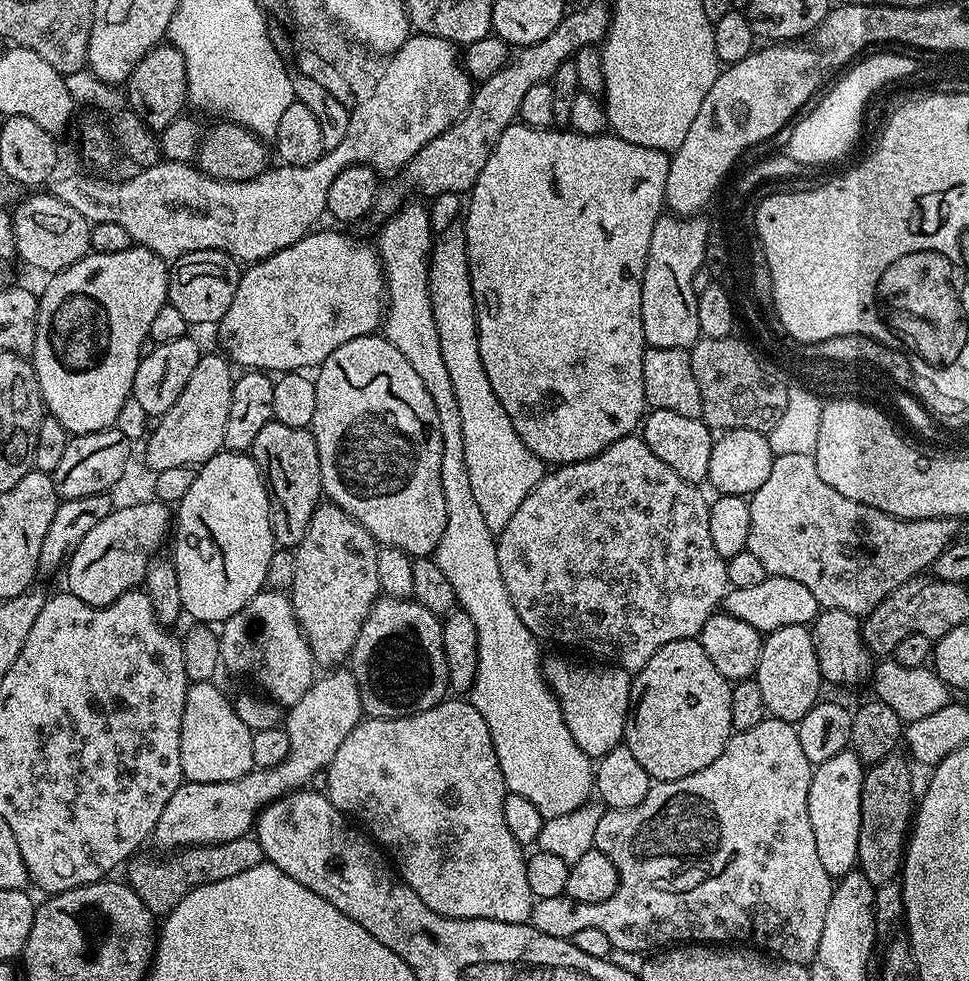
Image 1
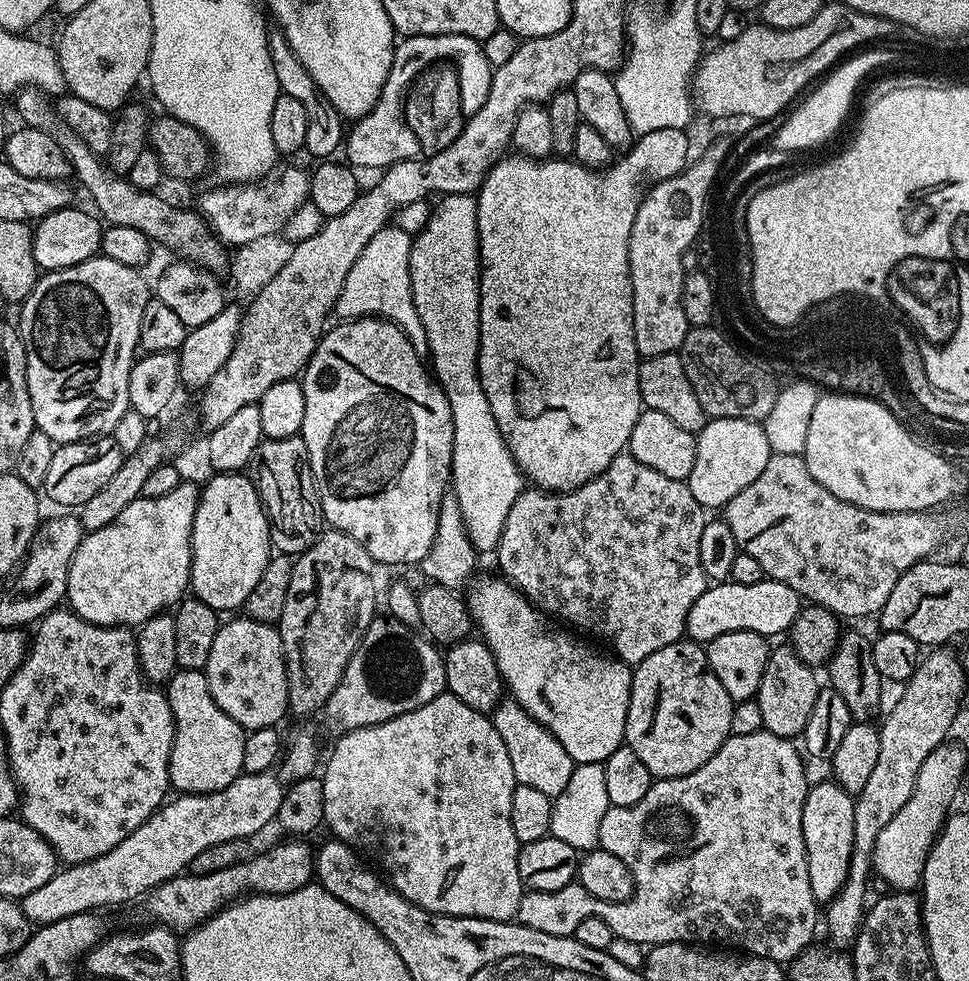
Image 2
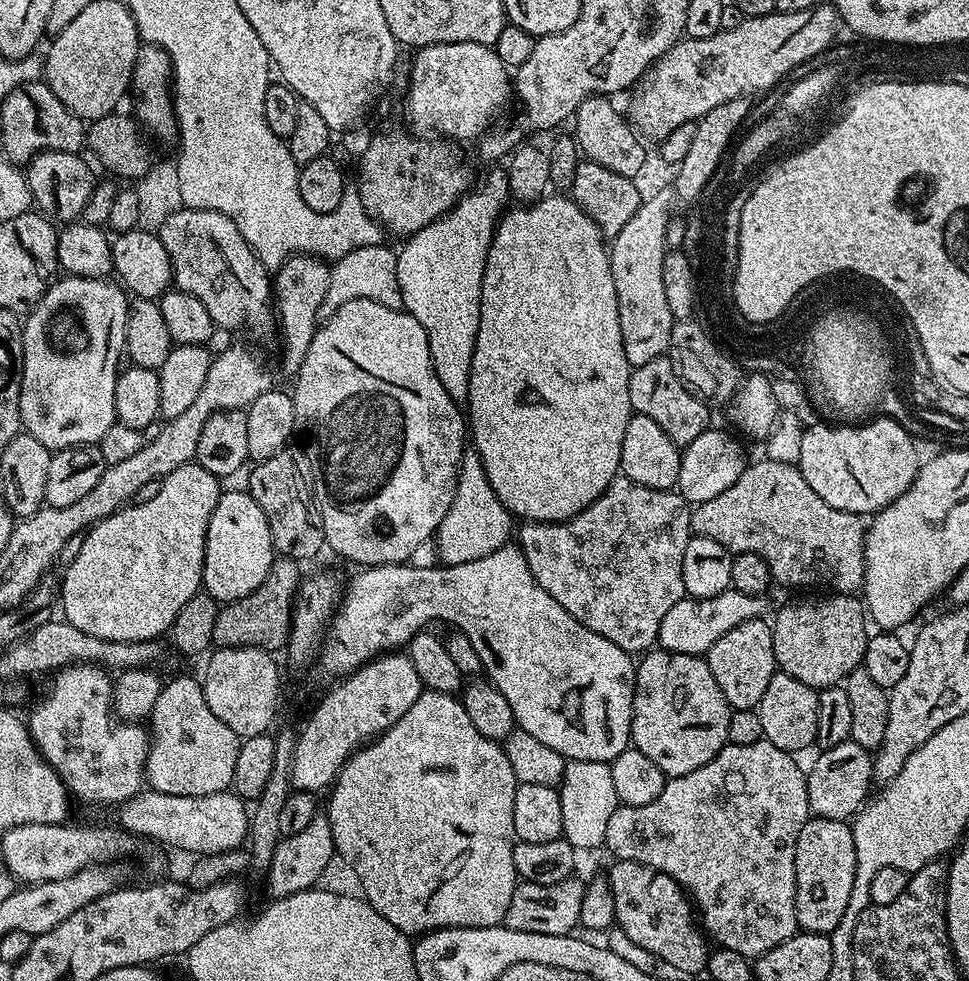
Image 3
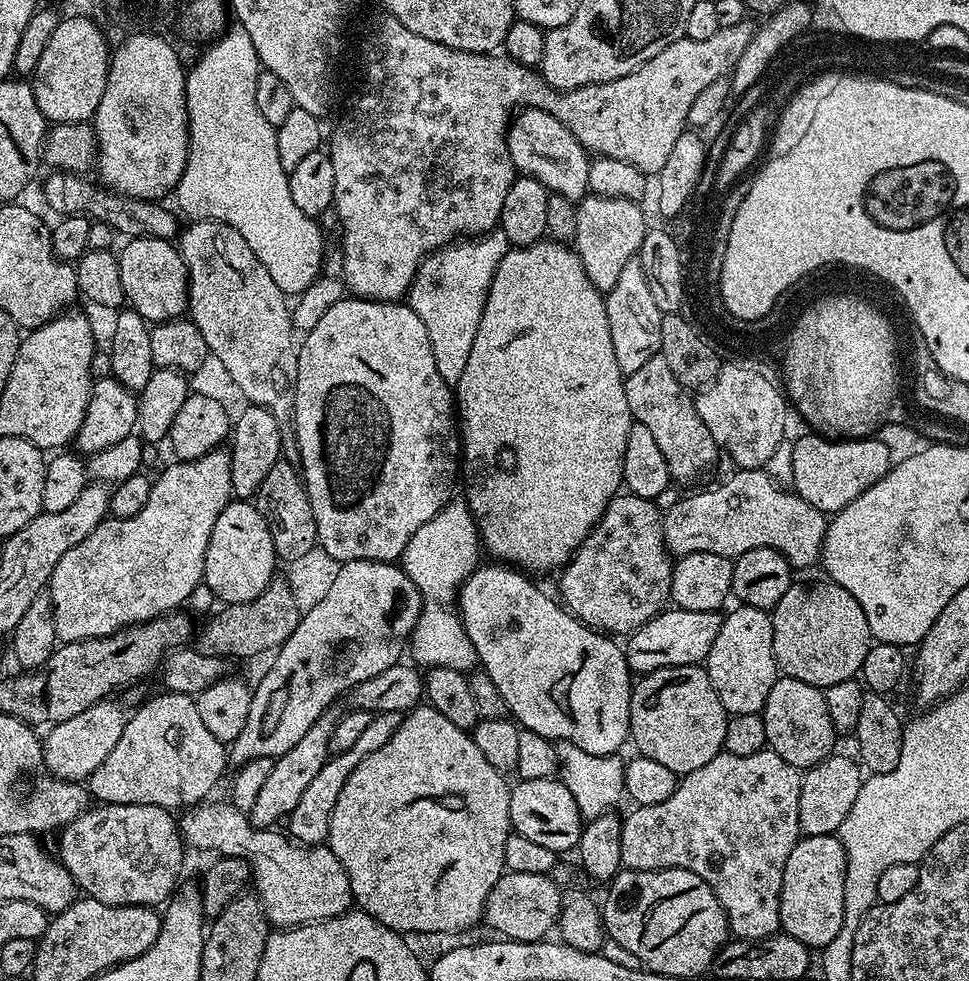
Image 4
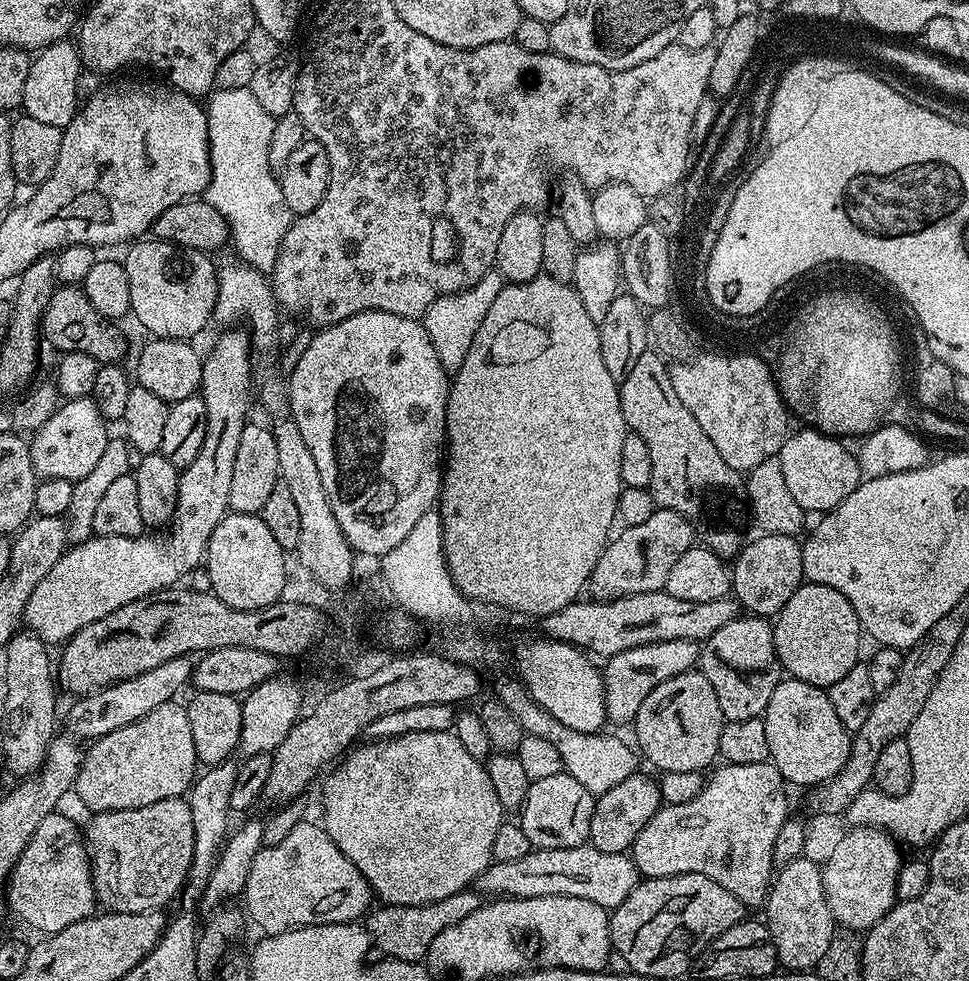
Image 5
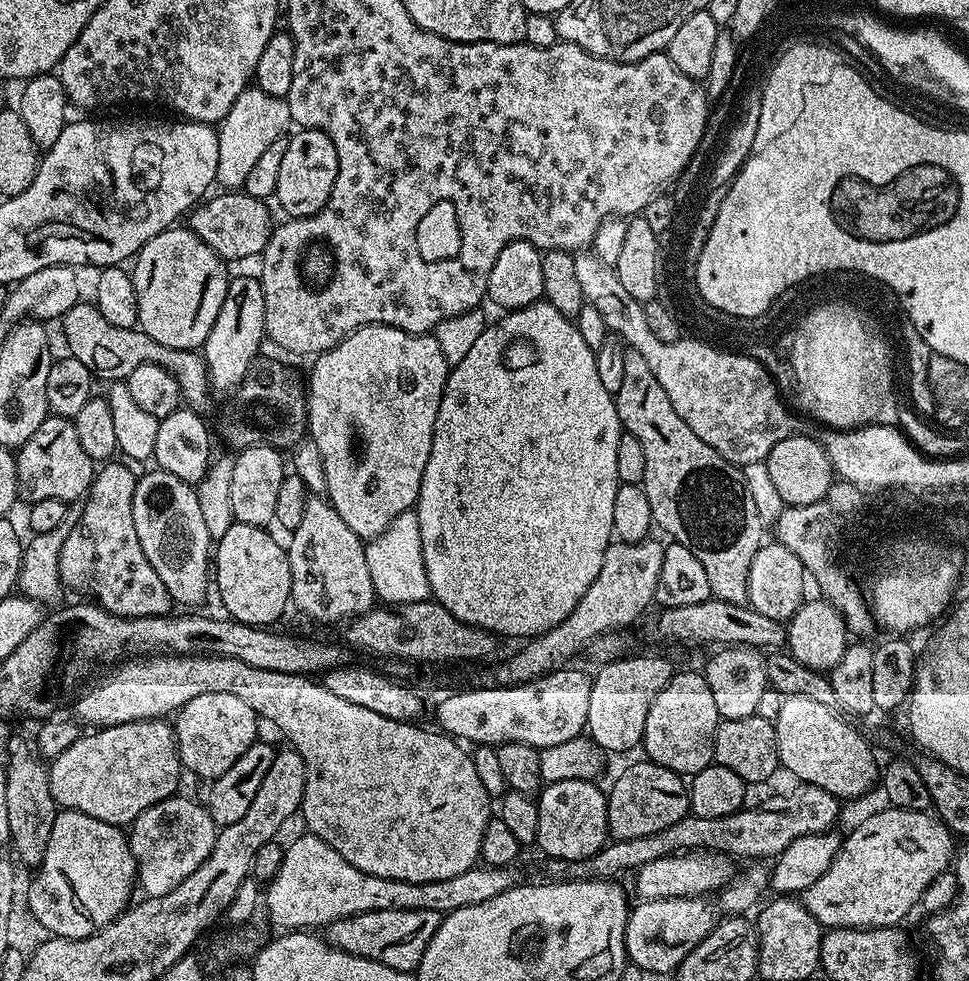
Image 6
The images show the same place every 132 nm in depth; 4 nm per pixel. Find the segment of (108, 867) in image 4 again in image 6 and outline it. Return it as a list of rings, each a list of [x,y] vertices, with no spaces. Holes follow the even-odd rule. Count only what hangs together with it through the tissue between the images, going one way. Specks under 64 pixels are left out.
[[[177,794],[168,800],[150,806],[136,820],[132,821],[127,833],[128,844],[136,859],[136,878],[143,895],[161,896],[170,894],[178,882],[186,882],[214,850],[218,825],[212,821],[207,807],[196,800],[187,800]]]

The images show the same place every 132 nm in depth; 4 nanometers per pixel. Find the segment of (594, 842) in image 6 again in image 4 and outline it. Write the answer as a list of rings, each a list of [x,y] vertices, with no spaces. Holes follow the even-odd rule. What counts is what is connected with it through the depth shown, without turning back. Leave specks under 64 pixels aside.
[[[534,778],[513,783],[510,788],[510,822],[512,832],[522,834],[522,838],[531,838],[557,854],[571,853],[580,841],[582,817],[578,802],[574,802],[570,790],[566,790],[558,778]]]

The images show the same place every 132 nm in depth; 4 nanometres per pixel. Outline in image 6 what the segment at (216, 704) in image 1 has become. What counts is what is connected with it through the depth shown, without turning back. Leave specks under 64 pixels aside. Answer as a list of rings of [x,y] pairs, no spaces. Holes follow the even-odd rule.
[[[167,719],[126,722],[89,733],[89,736],[88,733],[80,735],[74,746],[62,750],[58,758],[50,761],[48,777],[56,803],[61,809],[90,814],[90,818],[98,818],[107,824],[128,826],[150,806],[177,795],[179,788],[176,787],[180,784],[182,765],[176,742],[176,729]]]

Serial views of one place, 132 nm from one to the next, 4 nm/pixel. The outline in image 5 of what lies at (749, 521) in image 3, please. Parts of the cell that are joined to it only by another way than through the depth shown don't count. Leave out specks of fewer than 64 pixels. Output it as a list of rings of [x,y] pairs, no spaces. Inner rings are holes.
[[[656,508],[646,522],[621,527],[609,539],[588,579],[587,591],[593,600],[617,600],[629,594],[662,592],[674,562],[678,562],[693,544],[694,529],[685,516],[669,508]]]

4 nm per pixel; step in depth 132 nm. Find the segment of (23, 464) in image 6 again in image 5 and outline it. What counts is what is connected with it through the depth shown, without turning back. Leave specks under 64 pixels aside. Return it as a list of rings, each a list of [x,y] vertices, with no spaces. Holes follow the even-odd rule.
[[[91,395],[65,399],[41,428],[31,433],[28,449],[37,477],[77,481],[86,478],[102,458],[110,438],[109,425]]]

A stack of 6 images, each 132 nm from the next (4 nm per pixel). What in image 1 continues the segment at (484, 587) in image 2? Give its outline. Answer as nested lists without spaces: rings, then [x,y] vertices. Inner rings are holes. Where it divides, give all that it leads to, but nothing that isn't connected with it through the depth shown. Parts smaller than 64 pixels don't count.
[[[552,656],[543,661],[544,677],[552,692],[560,702],[560,709],[570,726],[570,734],[574,734],[574,742],[585,754],[599,758],[610,750],[621,747],[624,739],[624,727],[628,721],[628,703],[632,689],[632,676],[625,668],[604,666],[608,668],[591,668],[588,664],[575,664],[572,660],[563,660],[560,656]]]

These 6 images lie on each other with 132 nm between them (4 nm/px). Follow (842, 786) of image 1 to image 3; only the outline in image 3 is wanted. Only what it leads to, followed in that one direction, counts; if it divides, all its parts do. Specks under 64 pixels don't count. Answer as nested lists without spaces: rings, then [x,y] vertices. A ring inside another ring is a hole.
[[[817,816],[809,818],[798,834],[794,850],[796,871],[796,913],[800,928],[806,932],[830,934],[846,914],[850,890],[854,890],[854,838],[852,829],[843,820]]]

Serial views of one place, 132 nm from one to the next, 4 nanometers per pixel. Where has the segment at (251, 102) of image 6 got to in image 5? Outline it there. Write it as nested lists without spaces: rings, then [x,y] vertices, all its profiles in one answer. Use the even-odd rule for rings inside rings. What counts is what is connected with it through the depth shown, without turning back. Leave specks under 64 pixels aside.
[[[246,86],[213,91],[206,100],[208,149],[212,162],[210,182],[202,196],[222,218],[226,218],[231,243],[243,263],[262,273],[271,273],[276,265],[282,238],[290,230],[292,211],[282,198],[277,173],[270,170],[270,138],[276,117],[266,114]]]

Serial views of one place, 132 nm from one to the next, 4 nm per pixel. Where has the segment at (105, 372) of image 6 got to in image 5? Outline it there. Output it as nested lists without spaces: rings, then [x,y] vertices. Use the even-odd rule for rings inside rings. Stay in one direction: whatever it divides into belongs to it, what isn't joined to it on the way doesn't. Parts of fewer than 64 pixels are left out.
[[[60,286],[56,293],[48,299],[48,305],[42,317],[42,336],[57,348],[57,353],[63,354],[72,351],[88,354],[99,365],[115,364],[123,361],[124,336],[119,332],[117,325],[107,320],[94,306],[90,306],[90,298],[86,298],[83,287]]]

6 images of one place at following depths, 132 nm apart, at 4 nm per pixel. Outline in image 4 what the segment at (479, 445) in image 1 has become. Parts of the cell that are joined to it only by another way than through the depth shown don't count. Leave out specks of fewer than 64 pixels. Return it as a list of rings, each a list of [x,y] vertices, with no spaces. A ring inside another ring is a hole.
[[[497,226],[479,238],[457,238],[437,252],[431,252],[420,263],[406,303],[422,318],[422,326],[426,326],[430,350],[434,350],[434,366],[438,366],[438,374],[444,380],[455,382],[462,378],[462,370],[466,370],[494,270],[498,270],[498,262],[502,262],[509,247],[506,234]],[[464,498],[449,500],[426,526],[414,530],[414,538],[406,542],[402,557],[404,573],[420,592],[422,607],[420,617],[412,631],[410,656],[425,669],[446,666],[450,670],[468,674],[477,667],[478,657],[457,608],[458,593],[471,572],[482,560],[482,541],[478,521],[468,509]]]

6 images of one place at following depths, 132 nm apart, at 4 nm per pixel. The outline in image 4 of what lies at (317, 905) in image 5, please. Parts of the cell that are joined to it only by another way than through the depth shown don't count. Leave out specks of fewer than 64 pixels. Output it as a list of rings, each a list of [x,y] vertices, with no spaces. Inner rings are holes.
[[[216,799],[193,804],[187,809],[183,813],[184,817],[181,815],[178,820],[180,834],[189,849],[201,848],[204,852],[216,852],[212,854],[220,856],[240,856],[248,861],[251,875],[254,877],[254,892],[260,897],[260,905],[264,908],[269,925],[283,930],[301,924],[315,924],[318,920],[329,920],[340,916],[353,907],[350,878],[331,848],[324,844],[297,844],[280,830],[257,830],[253,828],[245,813],[240,812],[230,802],[224,801],[223,804]]]

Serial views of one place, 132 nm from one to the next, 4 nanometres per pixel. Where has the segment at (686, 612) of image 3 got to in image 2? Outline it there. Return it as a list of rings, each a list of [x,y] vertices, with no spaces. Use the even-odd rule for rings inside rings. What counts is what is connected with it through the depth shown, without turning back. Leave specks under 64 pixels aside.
[[[763,579],[754,582],[754,586],[742,586],[731,582],[713,583],[694,602],[686,618],[687,639],[707,642],[718,638],[718,634],[730,634],[734,630],[750,630],[760,636],[775,638],[779,632],[787,633],[792,623],[799,617],[802,609],[802,597],[790,586],[777,580]]]

